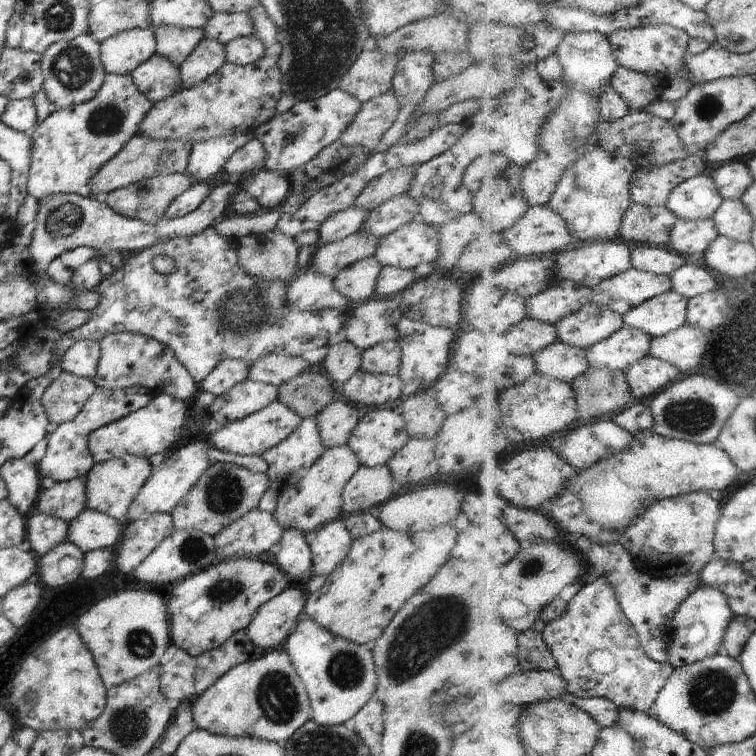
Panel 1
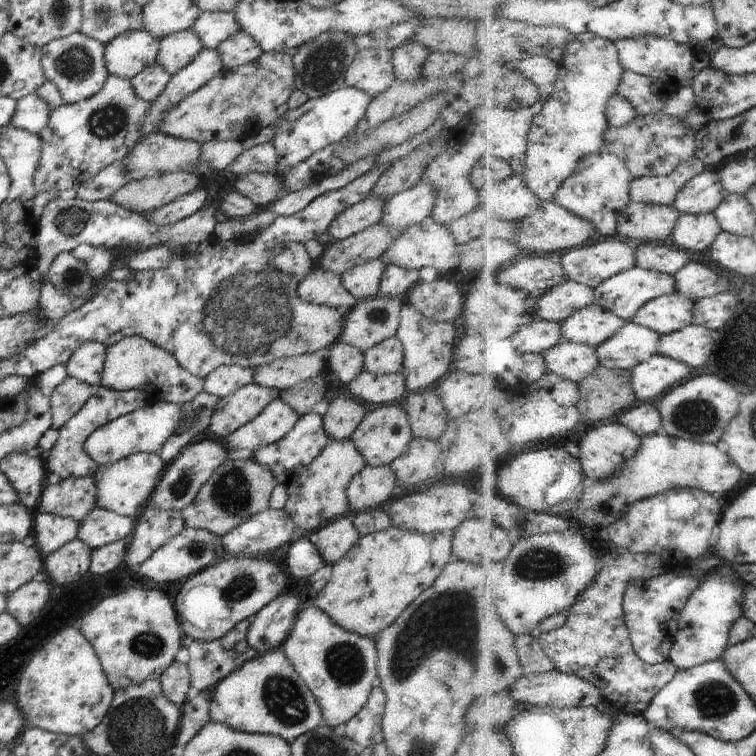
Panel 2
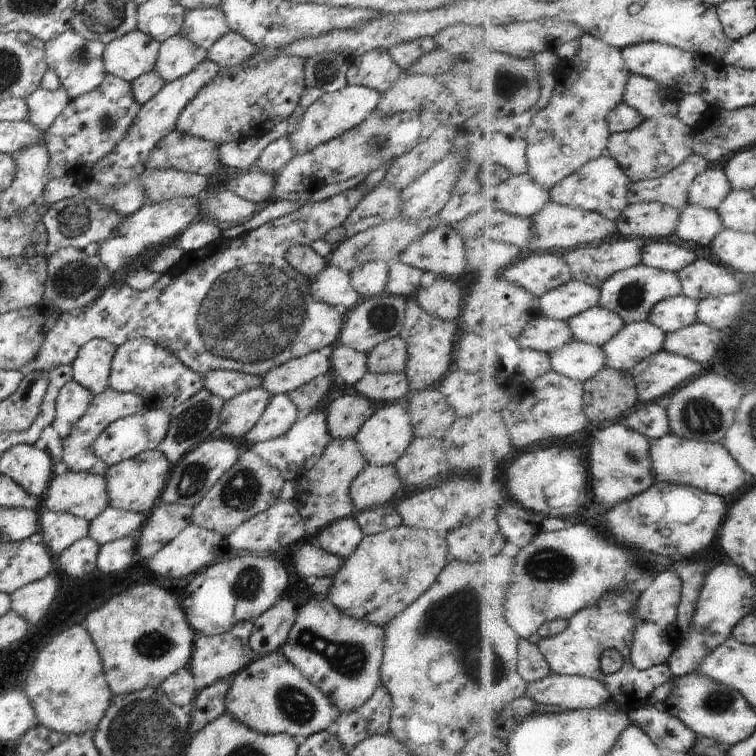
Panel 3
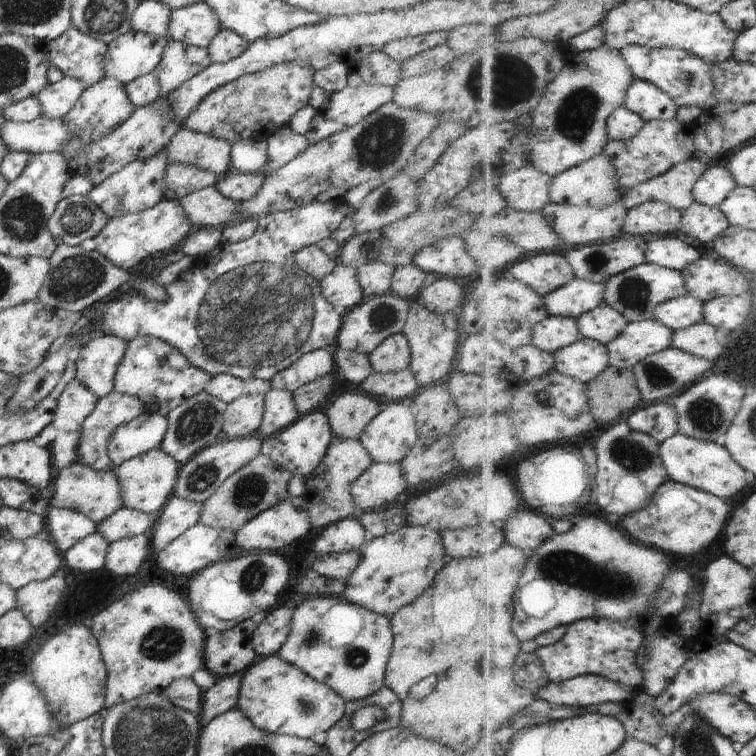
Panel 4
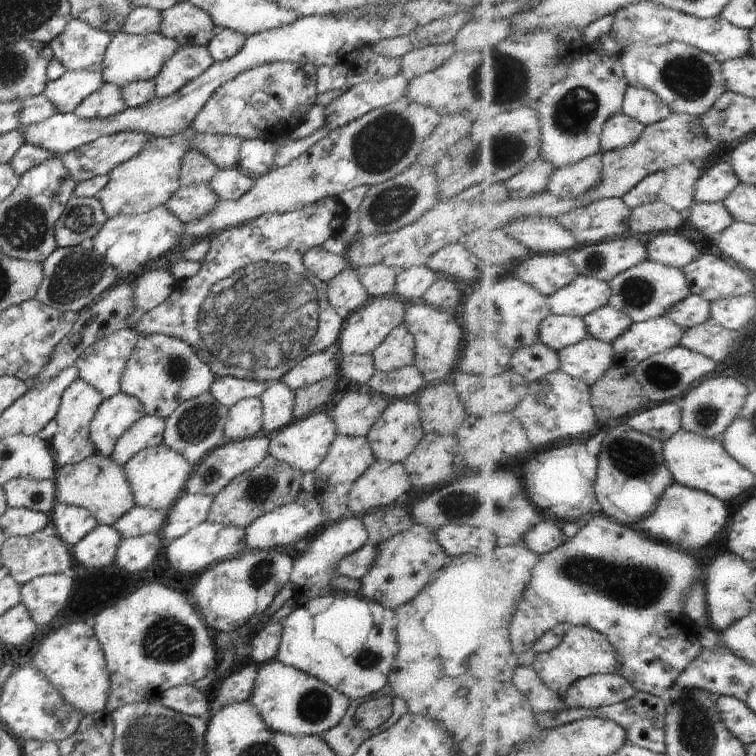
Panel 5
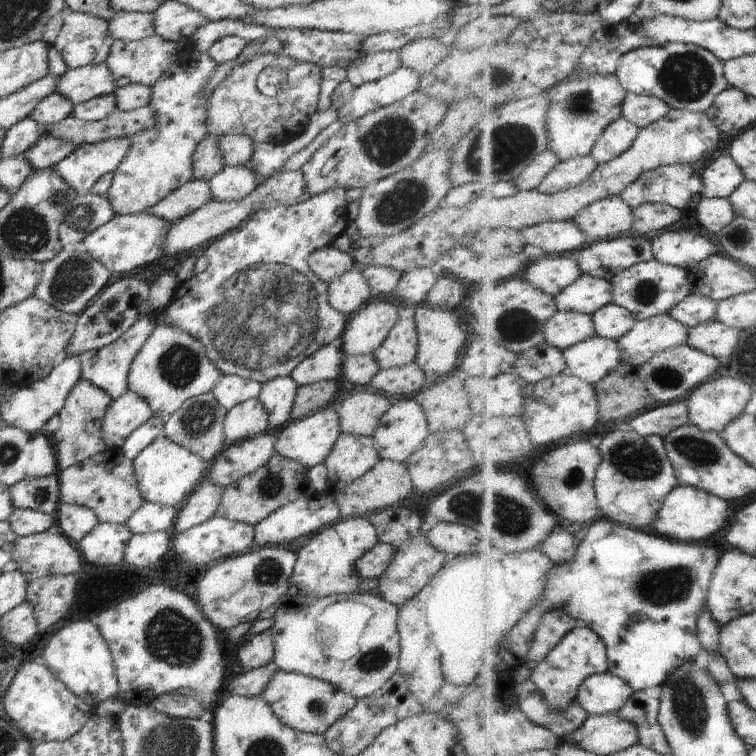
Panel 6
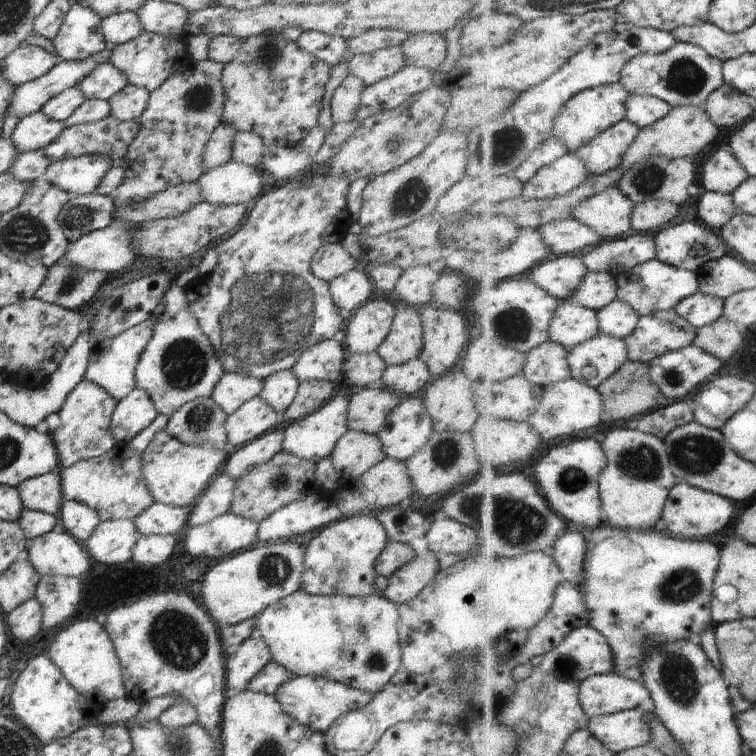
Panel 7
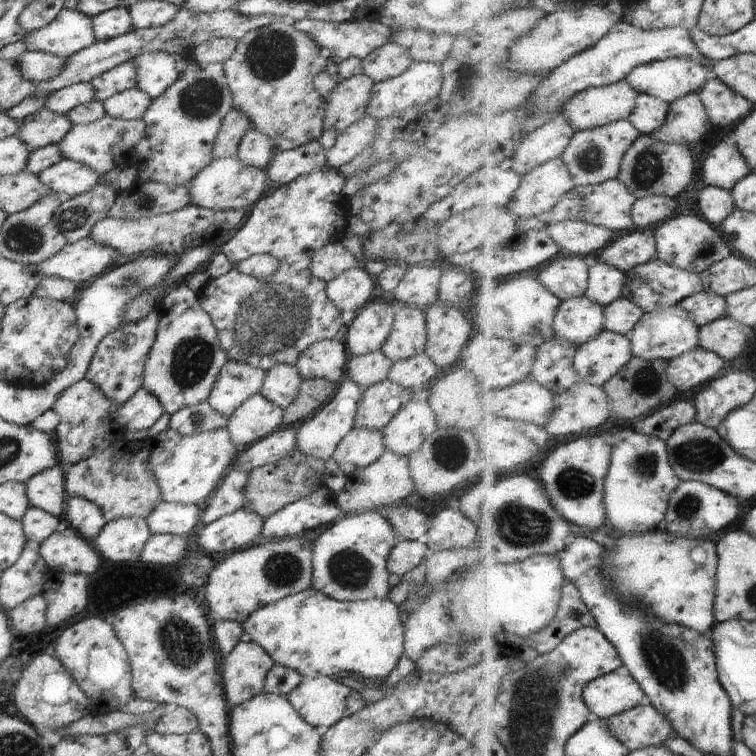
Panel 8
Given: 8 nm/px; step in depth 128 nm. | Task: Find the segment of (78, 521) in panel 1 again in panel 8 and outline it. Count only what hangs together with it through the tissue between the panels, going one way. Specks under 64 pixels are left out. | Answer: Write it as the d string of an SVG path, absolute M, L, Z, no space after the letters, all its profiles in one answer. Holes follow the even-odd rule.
M162 501L145 520L152 534L188 537L188 534L198 526L202 511L201 504L175 504Z

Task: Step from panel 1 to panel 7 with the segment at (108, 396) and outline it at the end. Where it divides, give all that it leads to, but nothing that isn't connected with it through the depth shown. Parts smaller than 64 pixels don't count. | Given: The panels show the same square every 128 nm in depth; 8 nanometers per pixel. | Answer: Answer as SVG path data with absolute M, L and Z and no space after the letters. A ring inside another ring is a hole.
M136 387L117 401L111 416L116 442L128 443L158 416L158 411L144 390Z

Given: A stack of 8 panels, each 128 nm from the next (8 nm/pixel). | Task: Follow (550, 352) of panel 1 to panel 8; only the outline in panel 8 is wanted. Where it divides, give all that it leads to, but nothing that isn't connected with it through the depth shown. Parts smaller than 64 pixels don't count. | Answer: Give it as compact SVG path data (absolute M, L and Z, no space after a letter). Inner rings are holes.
M606 329L605 332L600 334L599 338L579 347L575 366L580 374L579 381L596 384L597 386L606 386L612 381L612 378L619 375L633 359L635 359L635 353L631 336L617 334Z

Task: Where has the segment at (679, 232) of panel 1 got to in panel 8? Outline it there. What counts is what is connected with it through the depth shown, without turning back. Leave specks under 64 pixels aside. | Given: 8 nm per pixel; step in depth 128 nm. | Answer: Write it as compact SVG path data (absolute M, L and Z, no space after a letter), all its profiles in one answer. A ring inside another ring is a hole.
M713 185L702 187L702 196L699 198L698 206L705 219L717 226L722 226L728 216L737 210L735 194L729 189Z

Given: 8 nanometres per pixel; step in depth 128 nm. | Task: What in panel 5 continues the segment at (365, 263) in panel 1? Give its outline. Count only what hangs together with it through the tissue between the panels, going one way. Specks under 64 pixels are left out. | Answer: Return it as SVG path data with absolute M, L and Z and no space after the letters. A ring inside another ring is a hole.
M373 264L356 268L360 282L370 298L394 295L395 278L398 270L383 264Z

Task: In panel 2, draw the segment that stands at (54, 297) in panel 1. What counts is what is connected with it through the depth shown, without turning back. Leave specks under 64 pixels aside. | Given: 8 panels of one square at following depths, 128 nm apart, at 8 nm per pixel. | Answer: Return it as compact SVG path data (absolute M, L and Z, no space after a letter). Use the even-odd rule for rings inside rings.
M70 193L48 202L38 222L38 244L36 244L31 255L34 260L33 266L42 272L42 290L38 304L41 317L44 320L60 320L64 314L77 310L87 302L87 298L82 298L82 296L76 298L70 294L62 294L60 290L56 290L48 282L48 268L56 256L64 252L72 253L72 250L78 248L80 244L108 249L121 249L122 244L130 244L130 250L138 249L141 246L150 249L167 243L173 243L178 248L193 243L200 244L215 234L219 217L214 217L214 214L219 214L218 204L210 204L193 216L176 222L176 224L156 226L156 224L148 222L146 218L142 218L140 213L131 212L131 208L123 208L118 204L109 202L109 200L87 202L79 200Z

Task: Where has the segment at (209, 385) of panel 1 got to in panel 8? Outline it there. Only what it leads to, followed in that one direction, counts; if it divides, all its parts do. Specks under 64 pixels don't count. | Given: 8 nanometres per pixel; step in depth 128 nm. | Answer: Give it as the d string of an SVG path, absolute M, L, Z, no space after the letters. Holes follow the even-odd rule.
M228 360L213 384L207 402L214 412L228 418L248 398L260 393L265 376L264 370L254 368L248 362Z

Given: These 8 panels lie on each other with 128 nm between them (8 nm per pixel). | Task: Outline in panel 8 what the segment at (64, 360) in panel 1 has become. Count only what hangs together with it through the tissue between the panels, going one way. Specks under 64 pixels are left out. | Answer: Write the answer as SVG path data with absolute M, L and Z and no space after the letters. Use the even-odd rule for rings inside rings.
M156 308L137 322L122 323L120 328L104 336L98 344L85 379L96 384L96 387L113 404L118 406L126 404L140 388L143 388L142 374L148 354L156 340L159 322L160 314Z

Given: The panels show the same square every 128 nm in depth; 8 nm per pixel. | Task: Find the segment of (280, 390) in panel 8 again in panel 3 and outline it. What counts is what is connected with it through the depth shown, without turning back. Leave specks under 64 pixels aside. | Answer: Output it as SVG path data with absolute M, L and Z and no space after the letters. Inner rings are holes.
M272 395L260 420L241 438L246 449L259 442L272 440L286 434L301 417L288 395Z

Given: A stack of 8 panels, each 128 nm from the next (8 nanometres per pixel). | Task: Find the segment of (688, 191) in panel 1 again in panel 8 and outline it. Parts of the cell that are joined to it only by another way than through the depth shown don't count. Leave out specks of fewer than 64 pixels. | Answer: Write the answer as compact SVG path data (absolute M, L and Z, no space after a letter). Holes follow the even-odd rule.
M728 137L714 147L704 163L704 185L733 191L740 180L753 173L750 162L735 138Z

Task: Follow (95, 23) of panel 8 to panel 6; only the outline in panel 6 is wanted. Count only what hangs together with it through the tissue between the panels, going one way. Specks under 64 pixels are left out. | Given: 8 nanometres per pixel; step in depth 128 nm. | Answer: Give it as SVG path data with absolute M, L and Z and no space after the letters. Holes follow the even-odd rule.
M117 12L107 21L113 40L140 41L155 35L154 18L148 12Z

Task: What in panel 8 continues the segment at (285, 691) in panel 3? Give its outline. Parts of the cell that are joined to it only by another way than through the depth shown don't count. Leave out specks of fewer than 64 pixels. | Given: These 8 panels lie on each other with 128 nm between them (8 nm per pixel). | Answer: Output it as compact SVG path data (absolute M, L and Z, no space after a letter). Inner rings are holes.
M324 676L317 678L306 677L286 697L288 702L296 708L296 712L302 716L302 719L314 729L322 728L322 726L331 728L336 722L340 722L344 718L350 718L352 714L356 714L356 712L360 712L365 708L362 696L356 690L341 684L339 679Z

